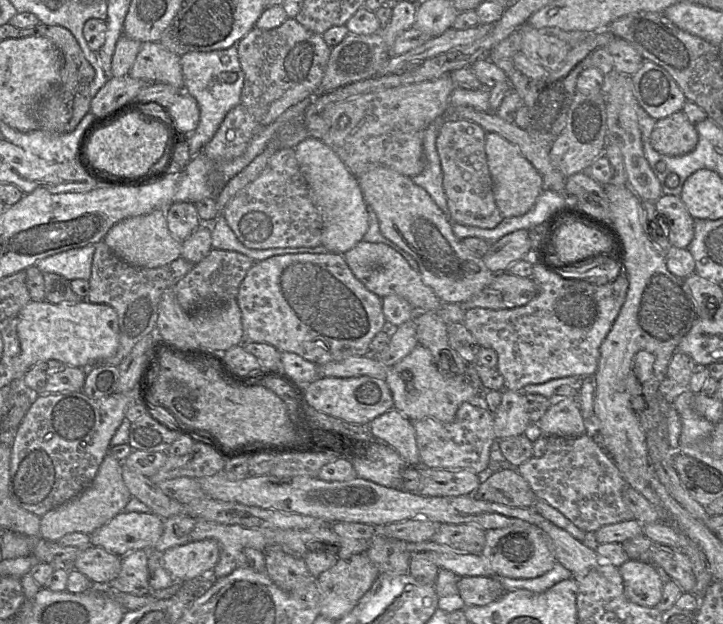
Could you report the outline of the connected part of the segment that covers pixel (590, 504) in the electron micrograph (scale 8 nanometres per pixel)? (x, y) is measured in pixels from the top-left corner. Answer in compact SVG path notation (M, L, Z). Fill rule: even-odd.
M587 433L577 437L546 436L546 440L546 452L542 457L533 456L517 468L538 499L559 510L585 532L596 532L604 525L634 518L623 500L623 489L627 482L598 440Z

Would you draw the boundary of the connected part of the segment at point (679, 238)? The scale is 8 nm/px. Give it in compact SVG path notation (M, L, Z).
M662 194L654 203L657 212L668 220L668 239L671 245L687 248L694 238L695 219L688 212L680 196Z

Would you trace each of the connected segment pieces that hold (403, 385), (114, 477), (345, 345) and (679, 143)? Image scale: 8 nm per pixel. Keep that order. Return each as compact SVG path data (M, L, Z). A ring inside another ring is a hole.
M418 344L411 353L389 367L385 381L390 388L394 407L411 421L434 418L441 422L451 422L464 402L475 402L480 391L484 390L477 389L468 380L466 374L464 376L445 376L442 374L436 367L430 350L421 344Z
M109 452L104 457L91 485L82 493L45 513L40 520L40 536L50 541L58 541L72 532L91 535L111 518L124 511L132 495L122 478L122 462Z
M334 252L284 254L272 256L262 261L254 261L240 284L236 300L242 313L244 341L267 343L277 348L280 352L293 352L316 365L340 361L350 356L372 354L370 352L371 341L379 331L388 327L382 310L382 298L371 292L356 278L343 254Z
M683 111L656 121L650 142L658 153L679 157L691 153L698 144L696 125L692 124Z

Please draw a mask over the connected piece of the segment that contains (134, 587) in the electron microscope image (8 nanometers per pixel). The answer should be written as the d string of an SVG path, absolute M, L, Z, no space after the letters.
M135 550L122 557L121 569L116 578L108 584L117 591L141 596L150 593L151 588L148 583L148 550Z

